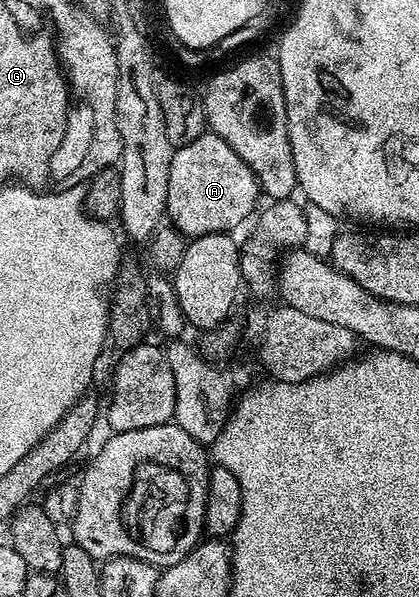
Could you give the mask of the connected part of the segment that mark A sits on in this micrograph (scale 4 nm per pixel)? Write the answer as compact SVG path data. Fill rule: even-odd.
M205 131L193 143L175 149L169 167L166 216L184 237L194 239L220 231L235 231L235 228L256 212L255 204L261 198L259 181L253 171L240 159L235 151L215 133Z

